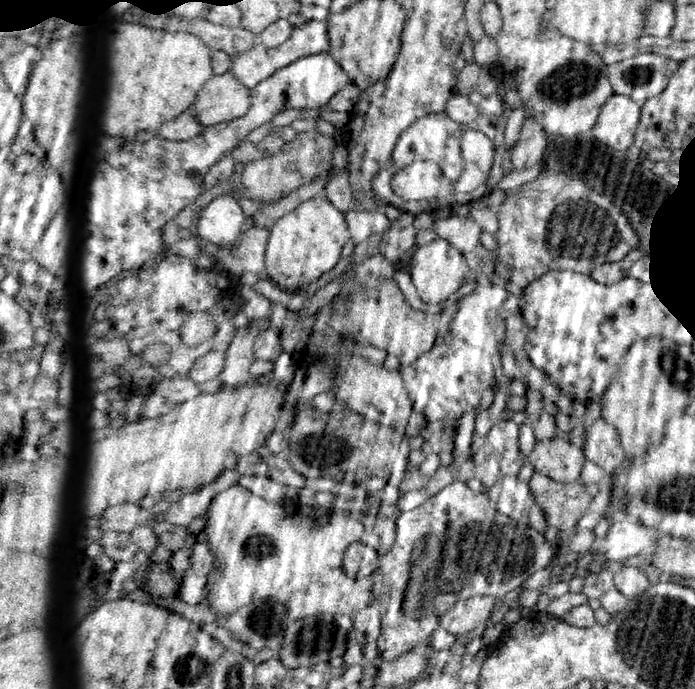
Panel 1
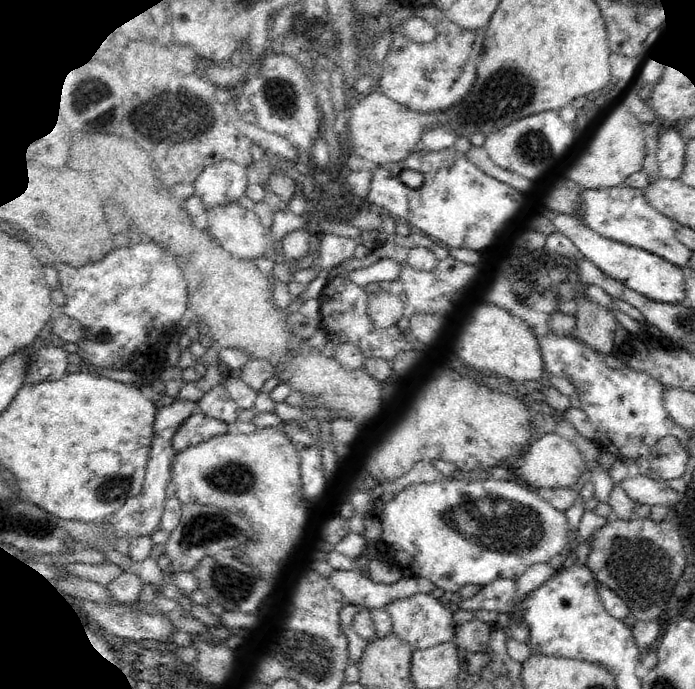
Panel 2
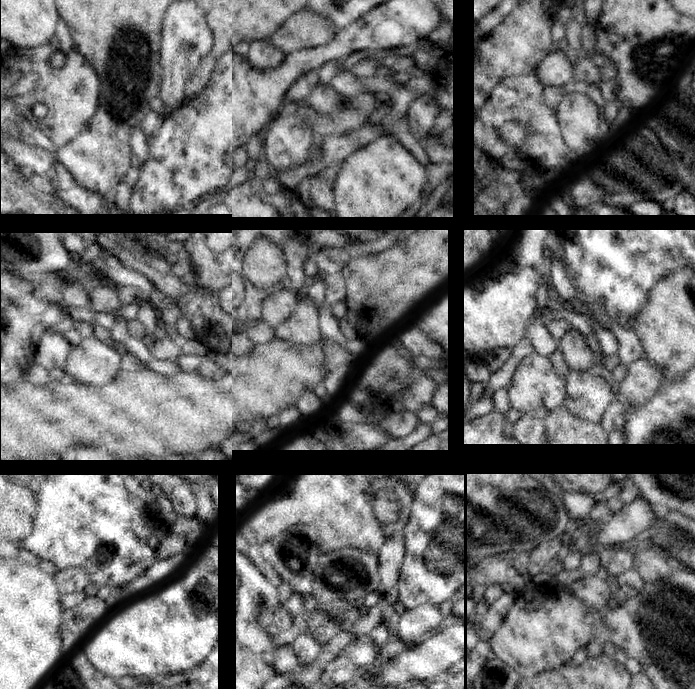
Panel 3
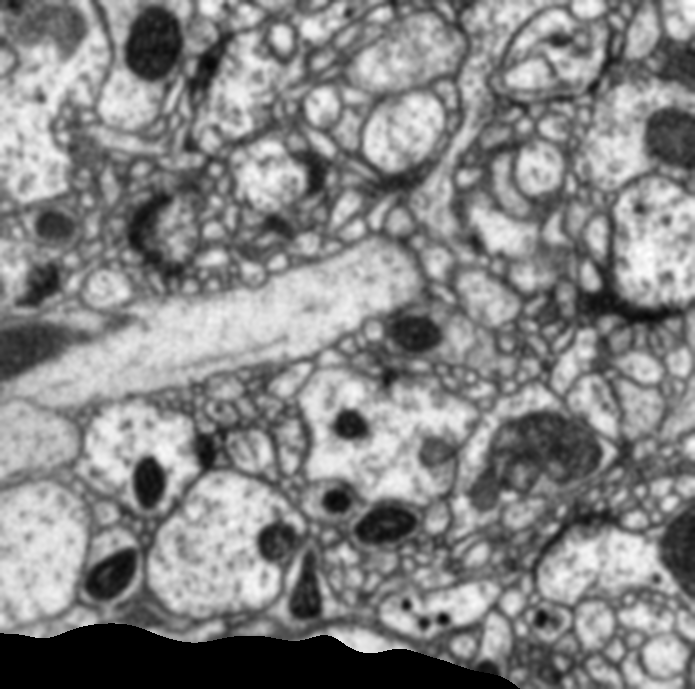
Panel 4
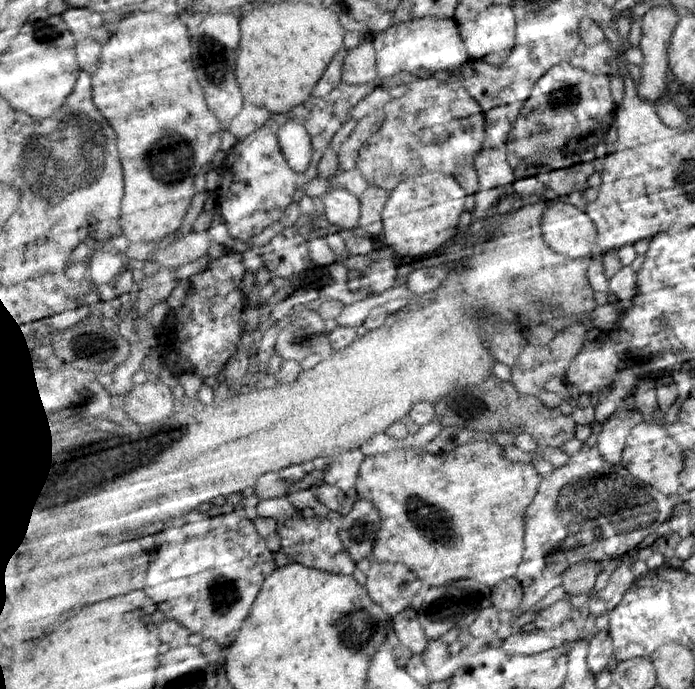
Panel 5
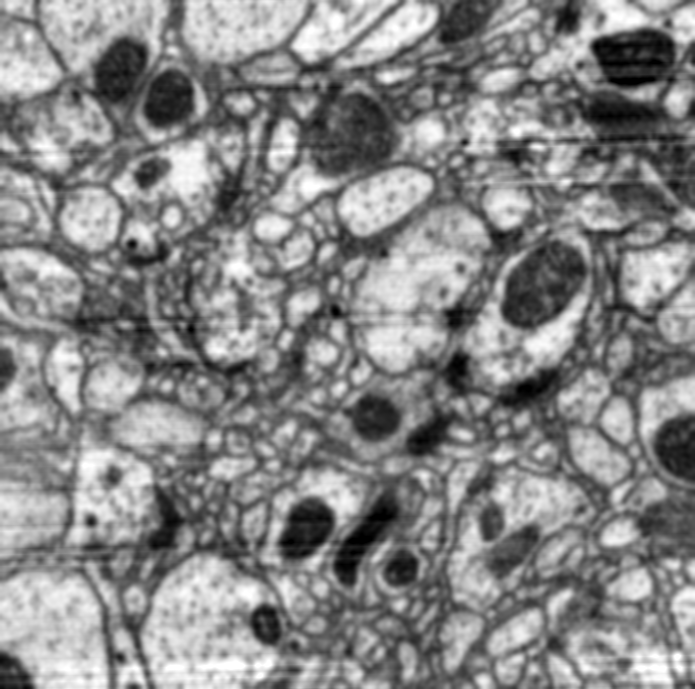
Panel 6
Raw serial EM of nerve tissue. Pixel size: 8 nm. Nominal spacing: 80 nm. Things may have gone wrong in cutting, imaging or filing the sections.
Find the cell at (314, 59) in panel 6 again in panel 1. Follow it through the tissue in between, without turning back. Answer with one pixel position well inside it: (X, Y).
(308, 39)

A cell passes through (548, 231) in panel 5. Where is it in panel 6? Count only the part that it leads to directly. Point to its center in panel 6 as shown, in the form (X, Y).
(506, 207)

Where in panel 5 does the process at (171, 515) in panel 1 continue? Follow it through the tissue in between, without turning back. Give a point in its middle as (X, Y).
(342, 474)

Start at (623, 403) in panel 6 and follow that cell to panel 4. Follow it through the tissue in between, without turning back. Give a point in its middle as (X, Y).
(644, 368)

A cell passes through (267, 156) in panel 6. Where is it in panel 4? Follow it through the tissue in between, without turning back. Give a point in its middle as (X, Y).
(321, 108)

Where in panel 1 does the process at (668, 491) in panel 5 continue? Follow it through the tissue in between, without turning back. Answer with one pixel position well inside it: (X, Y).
(511, 497)

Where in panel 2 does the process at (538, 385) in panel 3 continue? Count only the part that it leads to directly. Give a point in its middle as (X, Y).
(421, 621)

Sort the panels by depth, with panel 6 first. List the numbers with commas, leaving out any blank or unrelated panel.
6, 2, 3, 1, 4, 5

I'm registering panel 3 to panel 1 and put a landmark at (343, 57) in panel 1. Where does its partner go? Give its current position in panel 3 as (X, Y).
(436, 1)

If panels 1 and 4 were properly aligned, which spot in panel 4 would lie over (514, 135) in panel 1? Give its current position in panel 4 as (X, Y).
(620, 36)

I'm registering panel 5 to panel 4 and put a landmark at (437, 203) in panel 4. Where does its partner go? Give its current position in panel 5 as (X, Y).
(465, 275)

